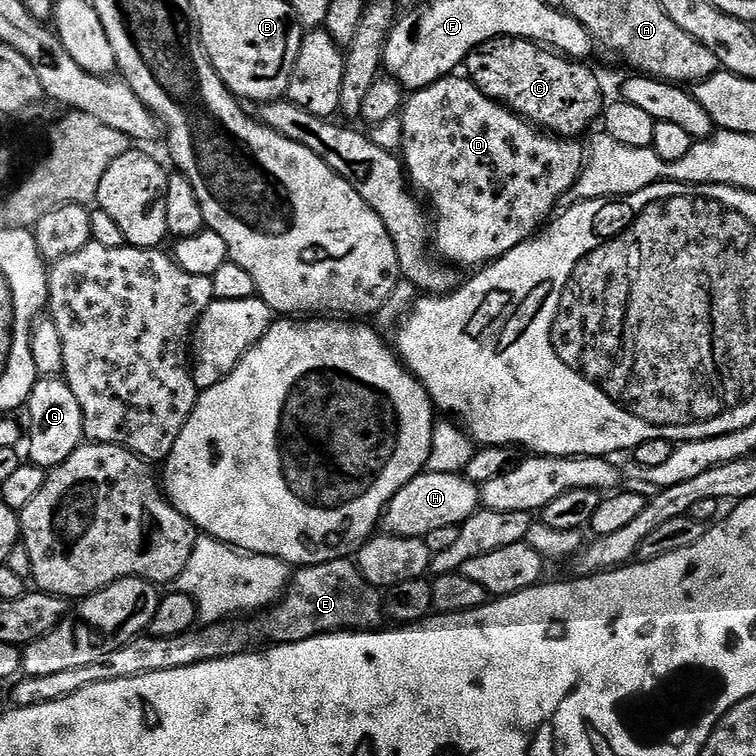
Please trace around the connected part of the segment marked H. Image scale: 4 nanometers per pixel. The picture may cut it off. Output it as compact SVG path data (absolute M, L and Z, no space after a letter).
M427 470L415 476L394 498L384 510L382 524L394 536L418 536L423 538L430 530L438 530L442 526L462 525L481 507L480 490L477 485L468 481L467 476L451 472L450 474L434 474Z

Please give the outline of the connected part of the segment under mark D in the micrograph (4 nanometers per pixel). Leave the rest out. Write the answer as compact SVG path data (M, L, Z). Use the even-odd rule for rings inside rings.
M460 74L443 76L438 82L434 82L430 86L420 88L418 91L411 93L402 105L402 111L398 116L398 123L400 126L398 148L402 153L402 163L406 179L409 185L421 197L428 196L433 210L436 211L436 220L434 216L434 223L430 228L431 251L443 263L449 266L461 266L460 264L465 264L466 267L473 267L472 269L475 269L477 266L483 266L493 260L497 260L499 256L505 256L507 252L514 250L514 246L524 243L525 240L531 240L533 236L537 235L545 227L549 217L557 211L556 203L563 196L567 197L571 193L573 186L576 185L577 178L579 178L580 173L586 167L585 145L583 148L580 142L577 142L575 139L557 138L537 128L529 120L524 120L516 112L512 112L510 109L505 108L503 104L499 104L497 100L491 100L486 94L482 94L482 90L478 90L474 87L471 80Z

